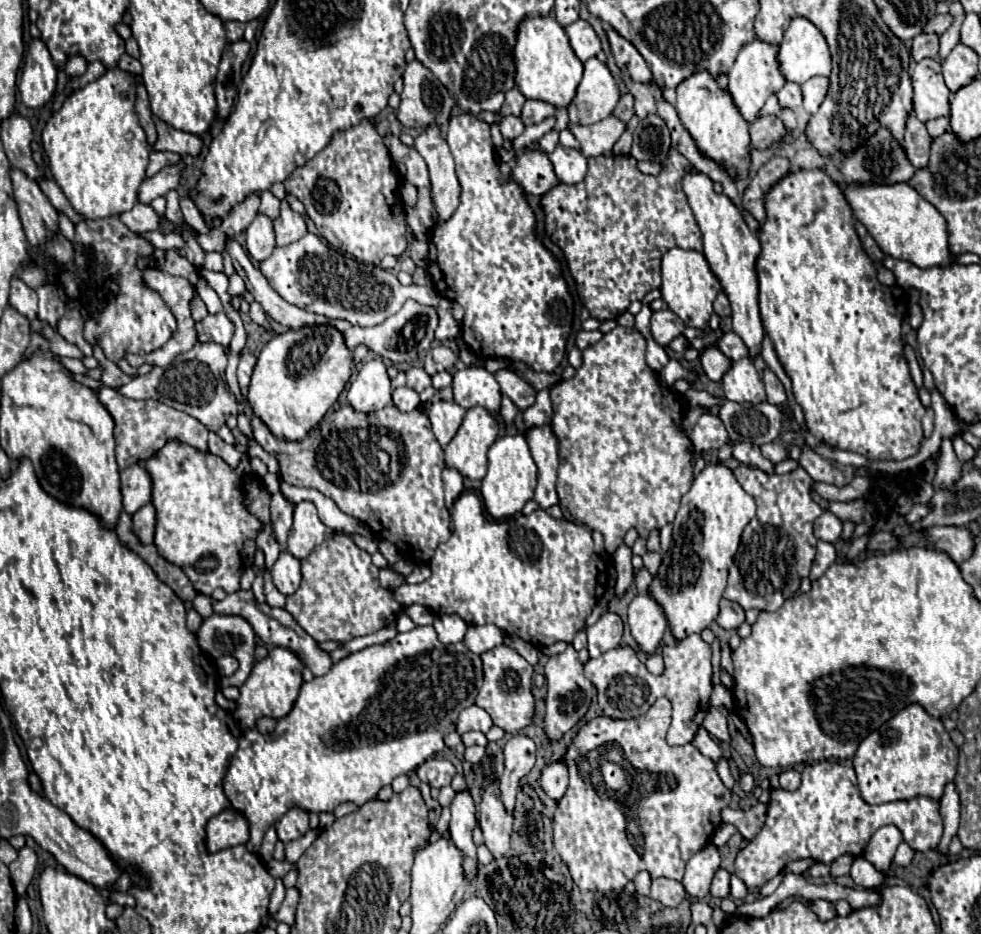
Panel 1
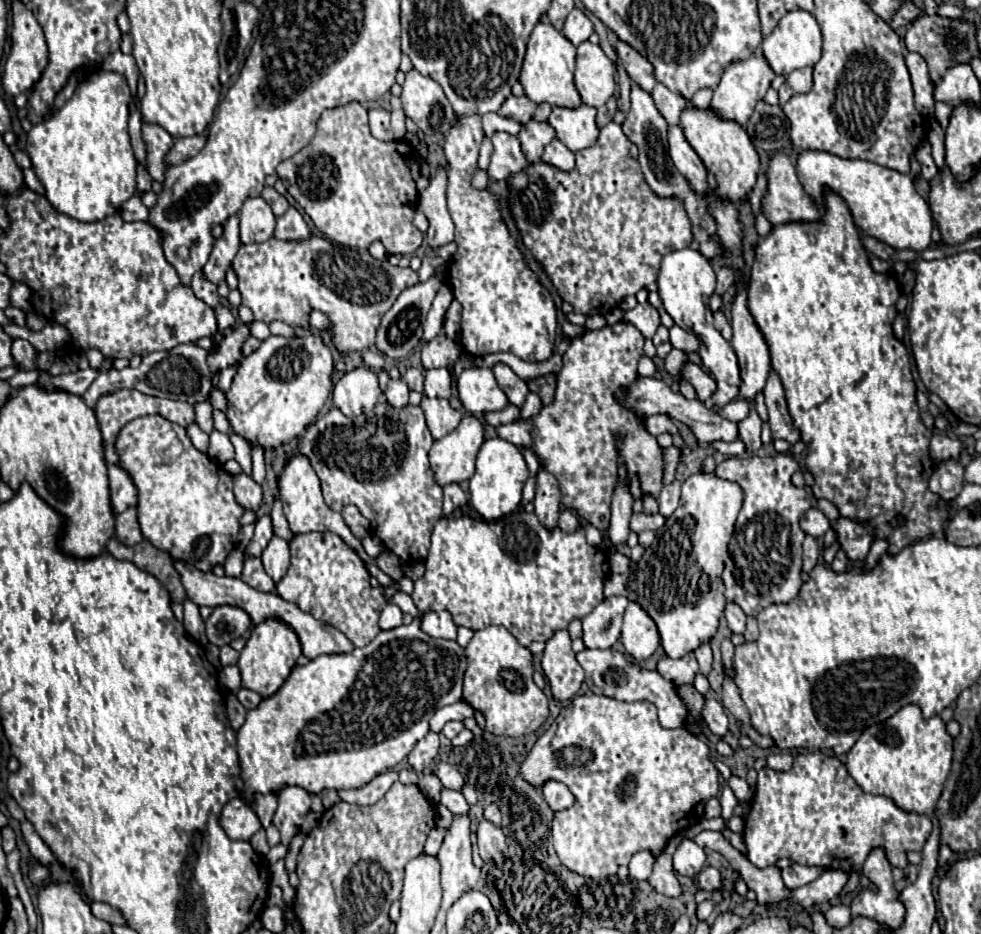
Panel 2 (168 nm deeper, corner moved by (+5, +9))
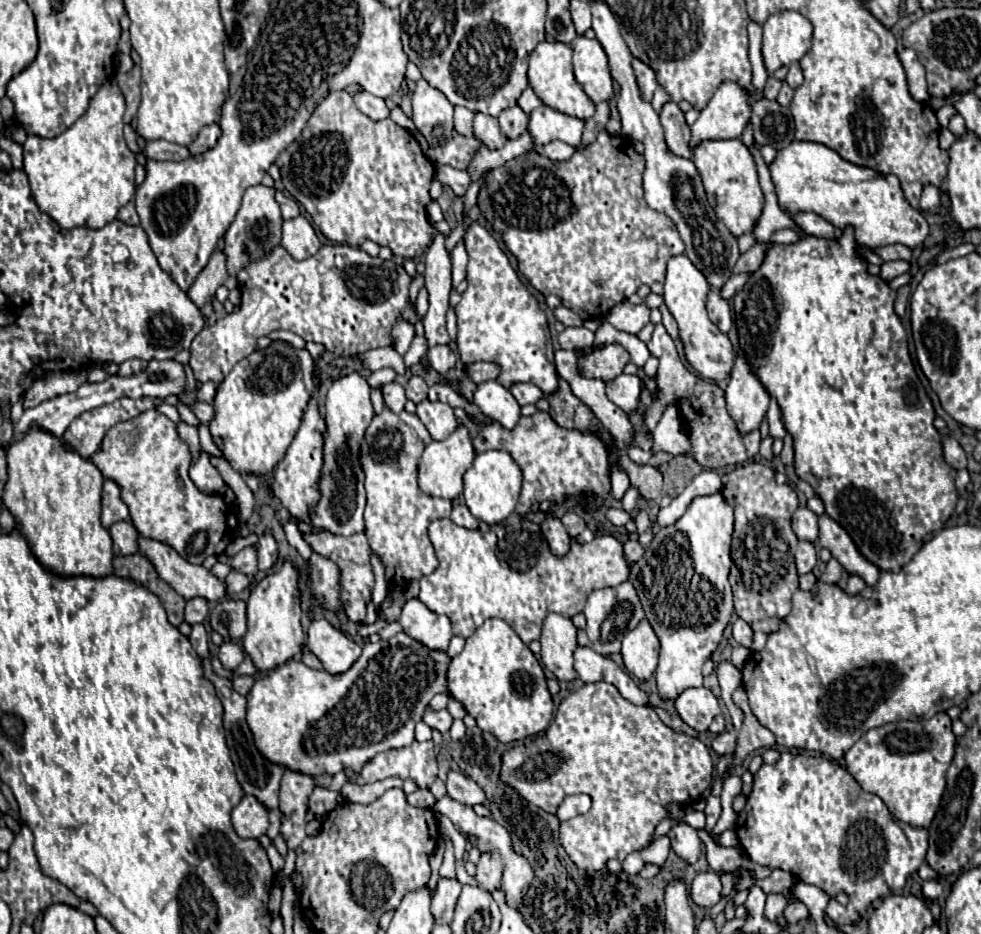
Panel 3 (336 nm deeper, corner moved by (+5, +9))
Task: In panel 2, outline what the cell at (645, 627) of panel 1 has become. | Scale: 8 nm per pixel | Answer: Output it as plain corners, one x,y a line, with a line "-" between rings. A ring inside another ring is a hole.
630,602
624,614
622,644
636,662
648,660
660,646
660,636
654,620
636,602

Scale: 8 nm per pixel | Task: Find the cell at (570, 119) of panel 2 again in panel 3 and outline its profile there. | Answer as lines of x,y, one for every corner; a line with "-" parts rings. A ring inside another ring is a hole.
540,106
530,114
530,124
528,130
534,138
536,146
544,146
552,140
562,140
570,146
580,146
582,142
582,130
584,130
584,120
562,114
554,108

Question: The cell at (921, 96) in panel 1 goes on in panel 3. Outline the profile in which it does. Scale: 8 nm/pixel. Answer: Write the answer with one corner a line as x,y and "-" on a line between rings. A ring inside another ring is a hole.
906,48
900,52
900,62
906,70
906,78
908,78
908,86
910,86
910,94
916,102
928,102
930,94
926,90
926,76
924,76
924,66
920,64
920,60
916,58
916,52

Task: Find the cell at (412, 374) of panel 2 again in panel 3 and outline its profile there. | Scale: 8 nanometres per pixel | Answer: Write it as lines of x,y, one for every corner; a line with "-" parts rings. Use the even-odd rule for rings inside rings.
410,376
408,380
408,386
406,386
406,396
412,400
412,402
422,402
428,394
428,384
424,382
422,376

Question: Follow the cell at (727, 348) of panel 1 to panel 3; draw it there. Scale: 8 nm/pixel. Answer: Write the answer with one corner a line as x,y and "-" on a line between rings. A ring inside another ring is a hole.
710,292
710,294
708,294
706,308
708,308
710,320
720,328
720,332
728,334
728,330
732,328
732,312
730,312
728,302
722,300
722,298
718,296
718,292

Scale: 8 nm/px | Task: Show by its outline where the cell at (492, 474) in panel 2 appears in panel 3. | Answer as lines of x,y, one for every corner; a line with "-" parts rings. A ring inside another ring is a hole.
486,450
476,456
476,462
464,476
464,500
478,520
484,520
486,524
494,526
514,512
514,506
520,496
520,486
522,470
514,462
514,458
504,450

